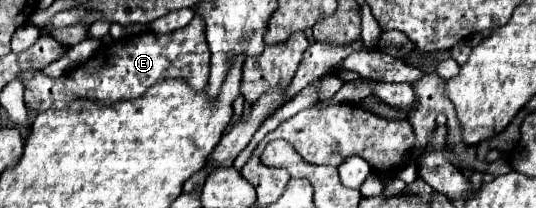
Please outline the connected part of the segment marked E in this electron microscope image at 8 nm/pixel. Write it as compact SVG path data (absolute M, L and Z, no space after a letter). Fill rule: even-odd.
M194 17L186 27L158 35L158 33L140 33L122 39L112 39L110 45L100 45L100 49L88 61L78 67L68 69L62 77L52 79L42 71L22 71L18 77L24 83L24 103L30 111L48 111L48 109L66 109L76 99L90 99L102 105L114 105L118 101L138 99L152 85L164 79L184 79L192 91L202 91L210 75L210 49L206 43L206 23L202 17ZM96 61L96 71L92 69Z

